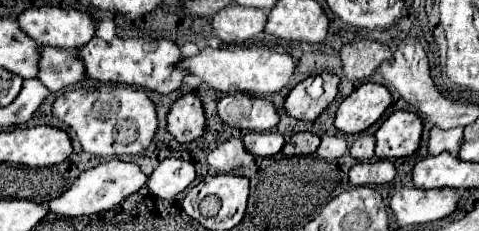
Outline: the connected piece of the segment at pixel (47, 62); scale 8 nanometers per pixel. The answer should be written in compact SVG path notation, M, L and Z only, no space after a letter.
M42 47L38 79L52 93L74 87L76 83L84 81L84 77L86 77L86 67L76 57L74 51L58 49L58 47Z

